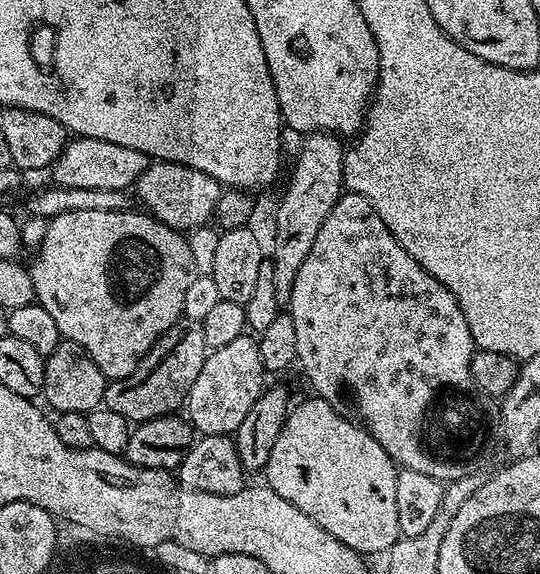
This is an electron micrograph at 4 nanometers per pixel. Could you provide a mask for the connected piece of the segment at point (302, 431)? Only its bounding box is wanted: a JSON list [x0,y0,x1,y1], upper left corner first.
[265,398,401,552]

